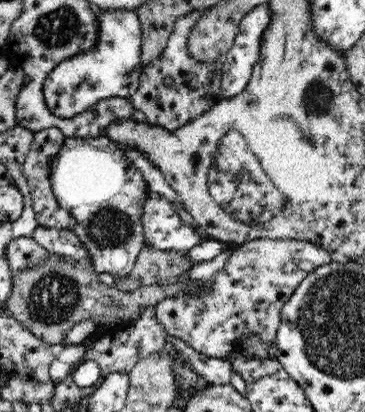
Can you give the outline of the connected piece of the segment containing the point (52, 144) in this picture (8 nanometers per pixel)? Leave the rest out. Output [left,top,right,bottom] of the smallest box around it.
[21,127,76,231]

